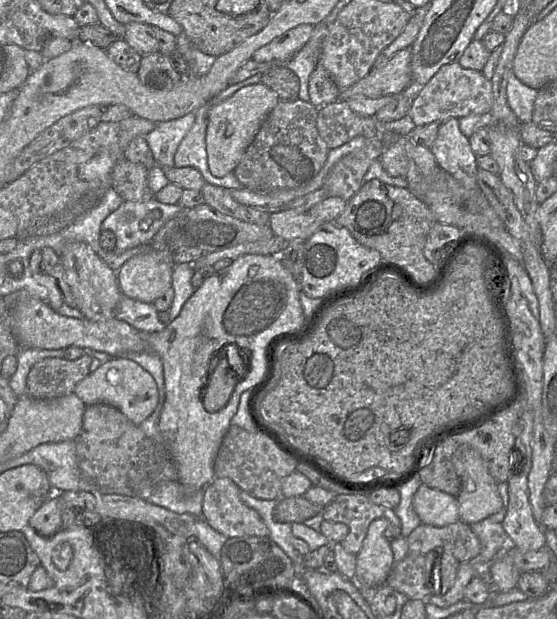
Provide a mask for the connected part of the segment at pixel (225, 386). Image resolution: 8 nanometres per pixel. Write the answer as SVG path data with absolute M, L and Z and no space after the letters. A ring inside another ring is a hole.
M232 356L226 357L217 367L209 391L203 400L205 409L210 413L217 412L228 404L239 383L239 377L236 375L236 360L235 358L231 360L231 358Z

